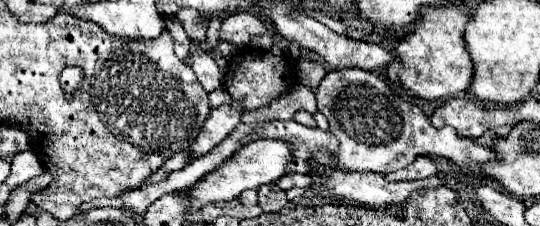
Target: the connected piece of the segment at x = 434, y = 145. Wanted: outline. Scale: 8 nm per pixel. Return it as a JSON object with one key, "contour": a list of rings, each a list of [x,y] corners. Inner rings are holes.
{"contour":[[[362,68],[330,70],[316,88],[316,102],[340,144],[336,152],[328,152],[326,148],[312,152],[312,158],[324,166],[388,174],[406,168],[416,156],[444,156],[466,168],[478,168],[496,160],[492,150],[456,136],[454,128],[434,128],[418,106],[400,98],[382,78]]]}

